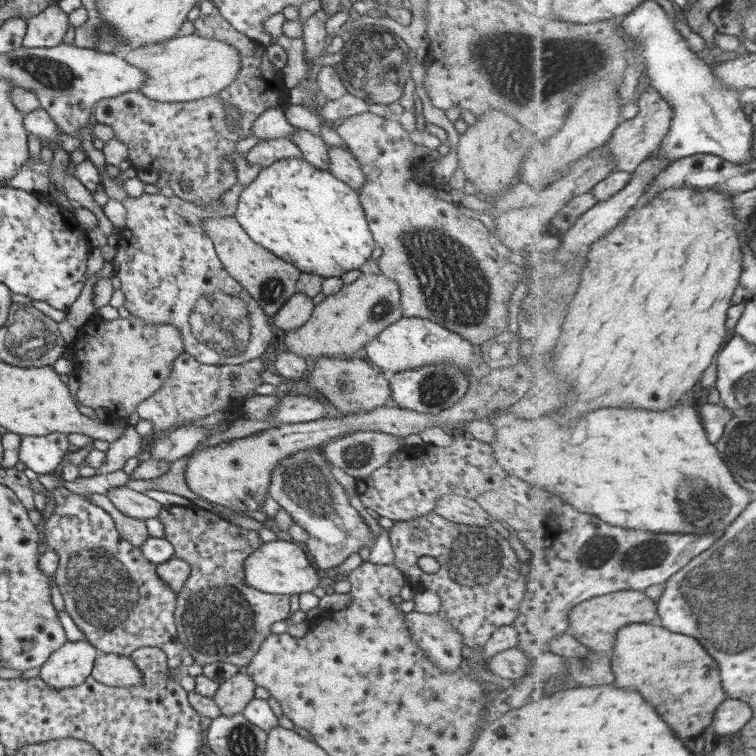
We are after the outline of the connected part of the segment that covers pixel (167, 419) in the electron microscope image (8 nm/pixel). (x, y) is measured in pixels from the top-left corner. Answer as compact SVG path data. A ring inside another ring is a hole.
M182 351L173 360L171 372L163 380L161 388L158 388L149 398L139 402L135 414L151 422L151 432L157 437L179 425L199 423L204 416L217 412L225 405L227 410L237 413L242 402L253 396L253 390L263 383L259 373L265 369L265 363L260 358L240 365L206 365L197 362L190 354Z

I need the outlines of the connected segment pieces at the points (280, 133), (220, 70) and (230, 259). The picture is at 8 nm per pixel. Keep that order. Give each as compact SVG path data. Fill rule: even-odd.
M285 107L267 108L253 121L251 136L263 140L274 138L286 138L295 132L295 127L289 125L283 116Z
M194 36L171 38L159 44L126 50L121 58L144 75L137 92L159 102L187 102L208 96L217 96L230 86L240 71L237 52L223 41Z
M233 216L205 218L201 220L201 229L211 239L214 251L225 272L238 282L249 297L257 301L267 316L273 316L277 309L295 293L294 285L301 272L291 264L285 264L269 250L255 244Z

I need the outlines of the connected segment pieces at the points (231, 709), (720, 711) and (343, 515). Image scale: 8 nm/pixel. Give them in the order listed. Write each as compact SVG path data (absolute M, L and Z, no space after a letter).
M237 673L218 685L212 699L221 715L236 715L253 698L254 688L249 675Z
M727 699L715 712L710 729L714 739L722 739L729 734L742 732L749 720L753 718L751 704L739 699Z
M299 451L275 466L268 487L268 497L276 501L293 522L305 529L305 550L313 564L330 572L351 553L358 552L363 546L370 548L375 542L375 536L348 504L342 487L333 479L331 467L319 451Z

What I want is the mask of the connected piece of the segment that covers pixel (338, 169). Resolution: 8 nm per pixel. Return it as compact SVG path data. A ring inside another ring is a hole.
M331 147L327 150L329 158L329 168L327 171L331 173L337 180L344 182L354 191L361 188L361 184L365 182L365 175L359 167L354 157L347 152L347 148Z

